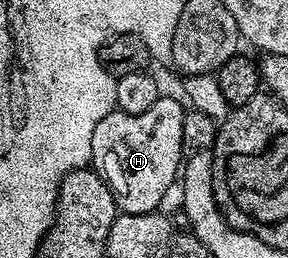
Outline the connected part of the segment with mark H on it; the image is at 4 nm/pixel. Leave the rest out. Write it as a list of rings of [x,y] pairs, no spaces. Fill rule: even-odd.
[[[163,94],[157,102],[153,102],[153,106],[149,106],[149,110],[141,114],[111,110],[105,118],[101,118],[101,122],[97,122],[93,130],[91,164],[109,186],[120,213],[156,211],[159,203],[166,198],[171,183],[174,180],[176,183],[185,156],[183,127],[187,117],[184,101],[179,100]]]

